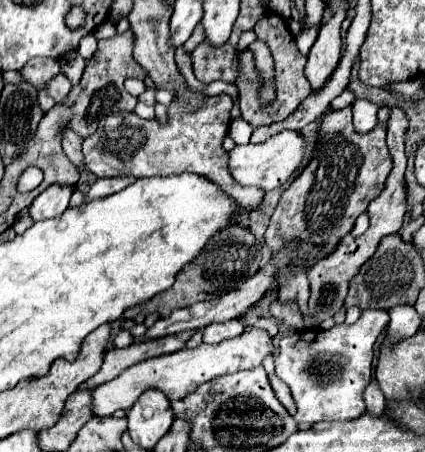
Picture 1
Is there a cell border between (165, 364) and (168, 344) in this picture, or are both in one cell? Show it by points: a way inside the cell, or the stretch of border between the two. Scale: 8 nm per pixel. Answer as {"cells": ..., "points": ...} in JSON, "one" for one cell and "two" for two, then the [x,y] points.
{"cells":"two","points":[[126,370],[128,367],[132,367],[132,365],[146,361],[146,359],[175,353],[185,348]]}

